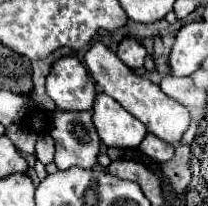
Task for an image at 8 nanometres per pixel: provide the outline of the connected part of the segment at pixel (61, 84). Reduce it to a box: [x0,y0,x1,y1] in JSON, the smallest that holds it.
[47,56,95,112]

